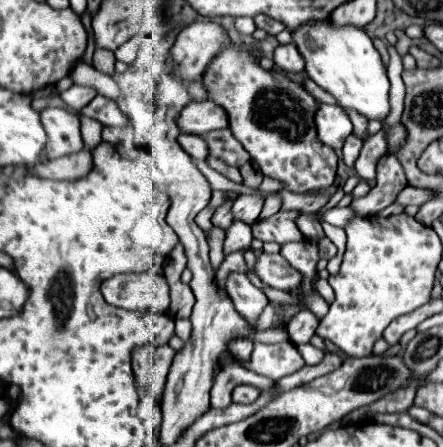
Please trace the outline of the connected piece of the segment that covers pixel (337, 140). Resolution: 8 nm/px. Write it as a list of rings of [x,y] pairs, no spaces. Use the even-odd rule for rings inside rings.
[[[318,104],[314,120],[316,120],[316,132],[320,142],[324,142],[334,150],[342,150],[346,136],[352,134],[352,122],[346,116],[346,112],[338,106]]]

